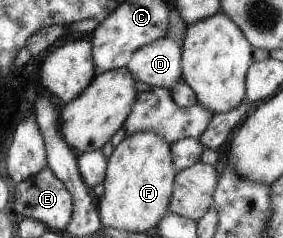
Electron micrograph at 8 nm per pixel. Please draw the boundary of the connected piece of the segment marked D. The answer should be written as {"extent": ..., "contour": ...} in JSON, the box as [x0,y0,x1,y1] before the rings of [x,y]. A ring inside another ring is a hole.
{"extent":[126,35,183,89],"contour":[[[170,35],[140,46],[126,64],[134,80],[171,89],[183,80],[182,45]]]}

